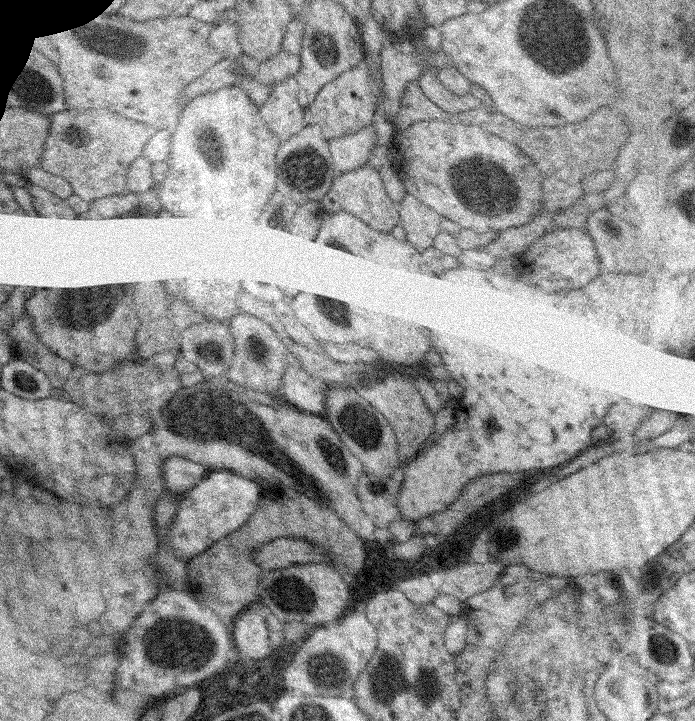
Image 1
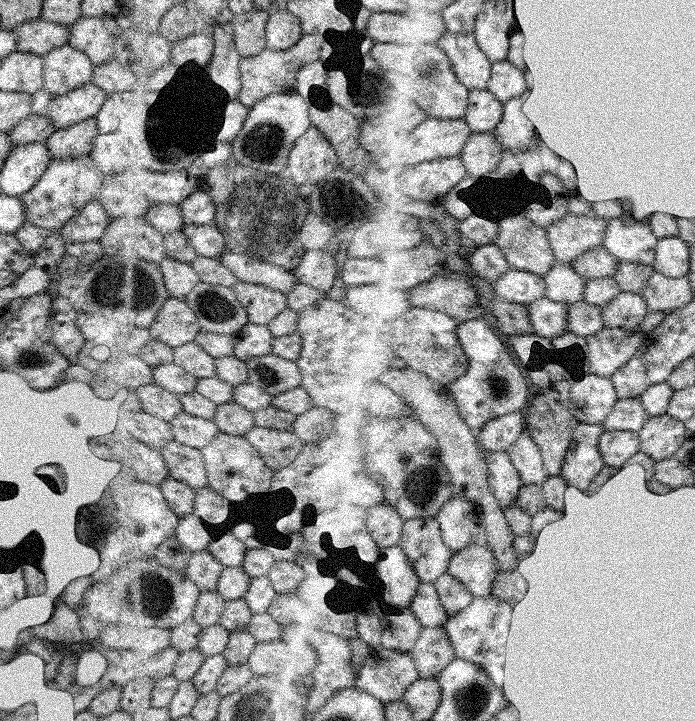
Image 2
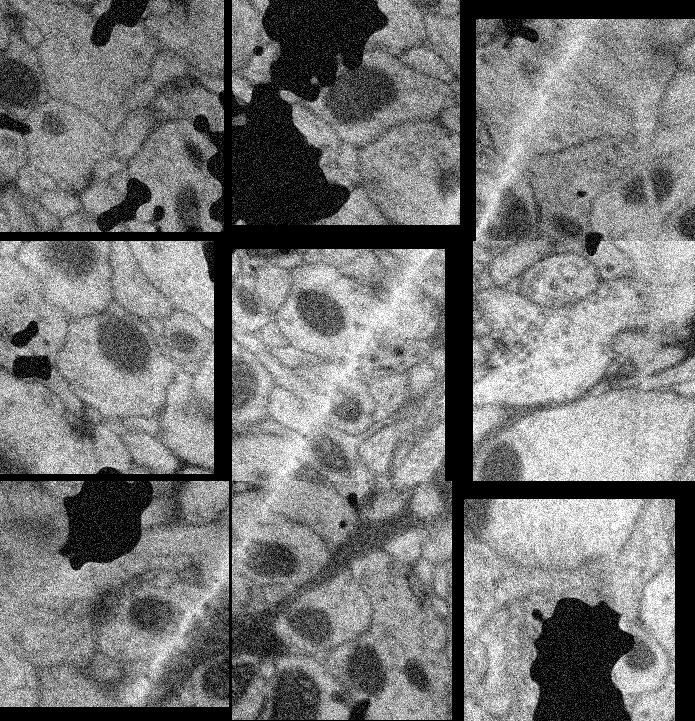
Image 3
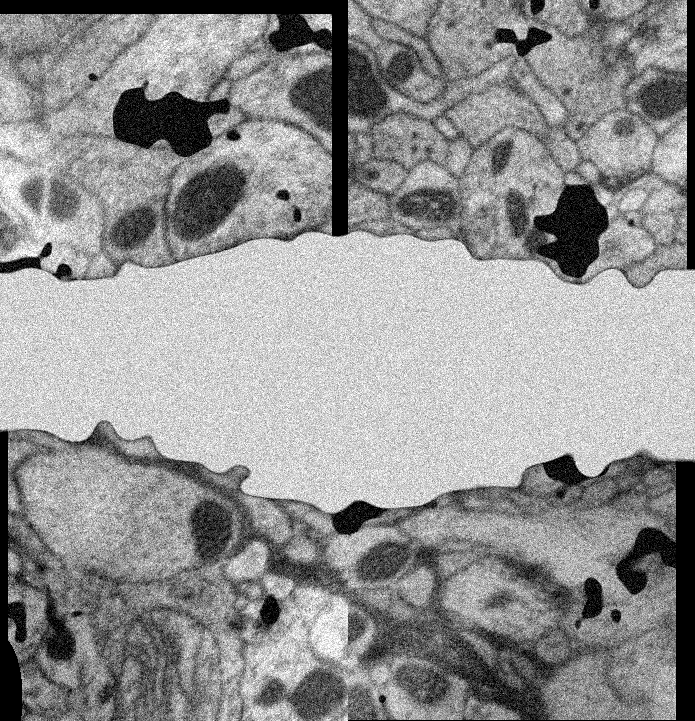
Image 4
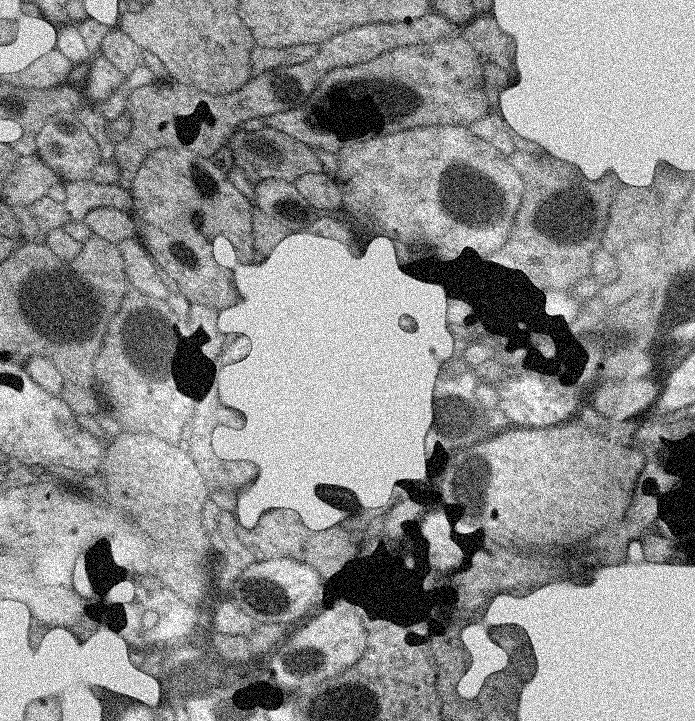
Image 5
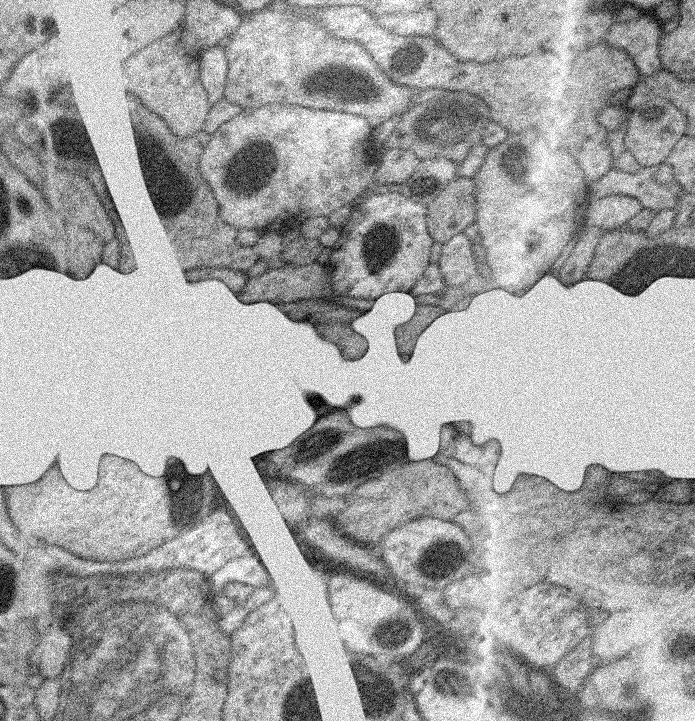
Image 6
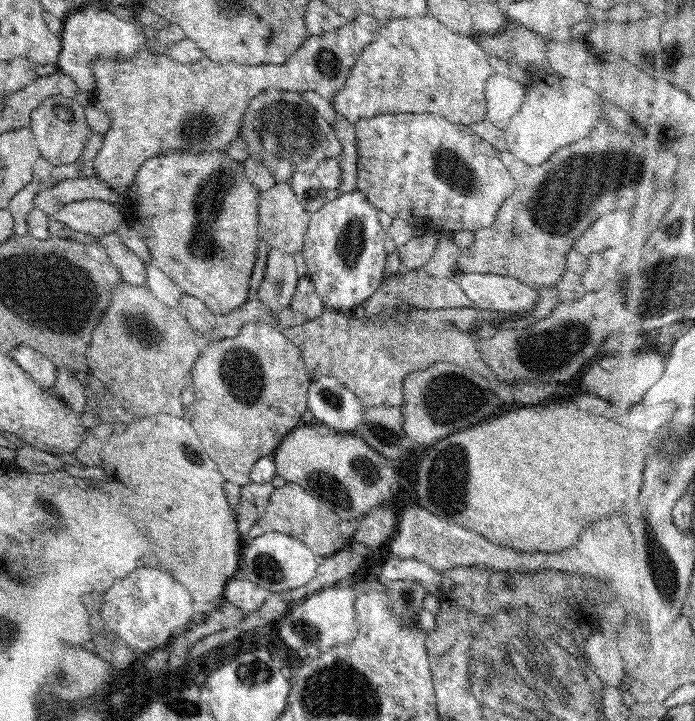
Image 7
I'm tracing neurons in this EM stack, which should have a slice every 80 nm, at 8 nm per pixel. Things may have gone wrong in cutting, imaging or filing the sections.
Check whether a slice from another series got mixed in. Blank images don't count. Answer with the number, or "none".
2

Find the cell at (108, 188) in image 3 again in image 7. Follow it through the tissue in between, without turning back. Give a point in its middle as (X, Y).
(92, 218)

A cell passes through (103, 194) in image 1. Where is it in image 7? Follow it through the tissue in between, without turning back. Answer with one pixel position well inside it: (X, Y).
(58, 124)

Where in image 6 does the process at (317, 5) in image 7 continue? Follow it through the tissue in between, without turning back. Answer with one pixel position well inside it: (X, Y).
(422, 23)

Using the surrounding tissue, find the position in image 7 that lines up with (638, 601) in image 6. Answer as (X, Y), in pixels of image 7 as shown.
(58, 585)

